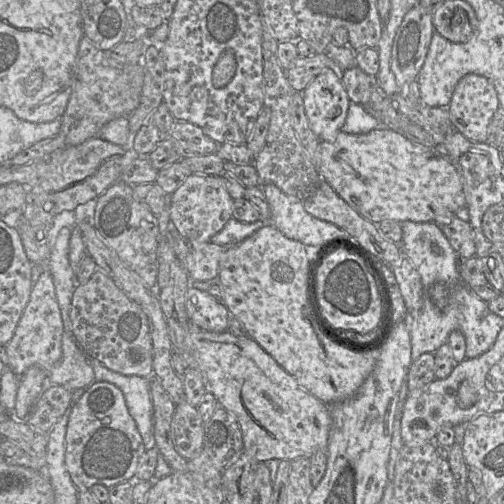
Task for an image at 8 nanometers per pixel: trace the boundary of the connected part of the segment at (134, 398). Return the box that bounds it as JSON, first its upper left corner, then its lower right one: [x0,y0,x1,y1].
[89,359,156,450]

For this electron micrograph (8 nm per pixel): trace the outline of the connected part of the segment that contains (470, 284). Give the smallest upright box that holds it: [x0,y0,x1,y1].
[458,256,499,302]

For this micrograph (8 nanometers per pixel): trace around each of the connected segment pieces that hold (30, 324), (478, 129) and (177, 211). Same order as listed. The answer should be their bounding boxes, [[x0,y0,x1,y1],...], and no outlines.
[[3,269,63,378],[448,73,499,142],[170,174,233,246]]

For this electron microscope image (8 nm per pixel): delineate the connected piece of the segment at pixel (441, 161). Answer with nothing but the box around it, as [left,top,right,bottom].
[318,128,466,226]

